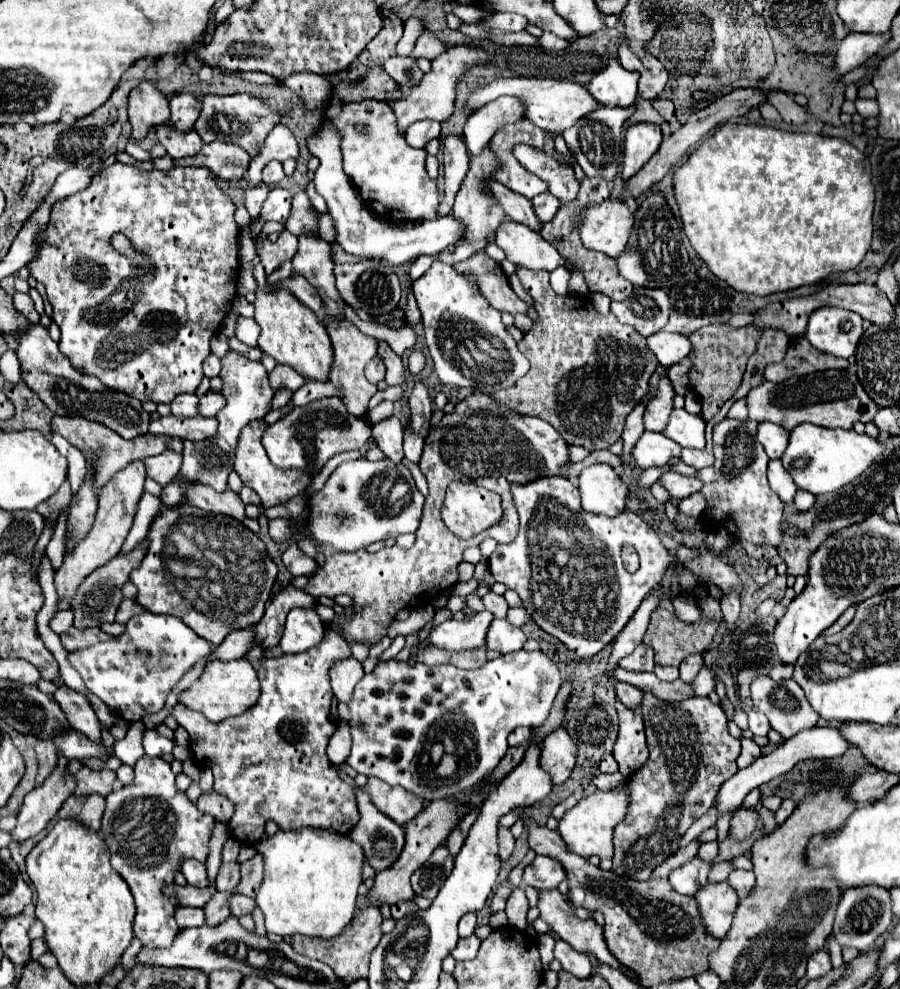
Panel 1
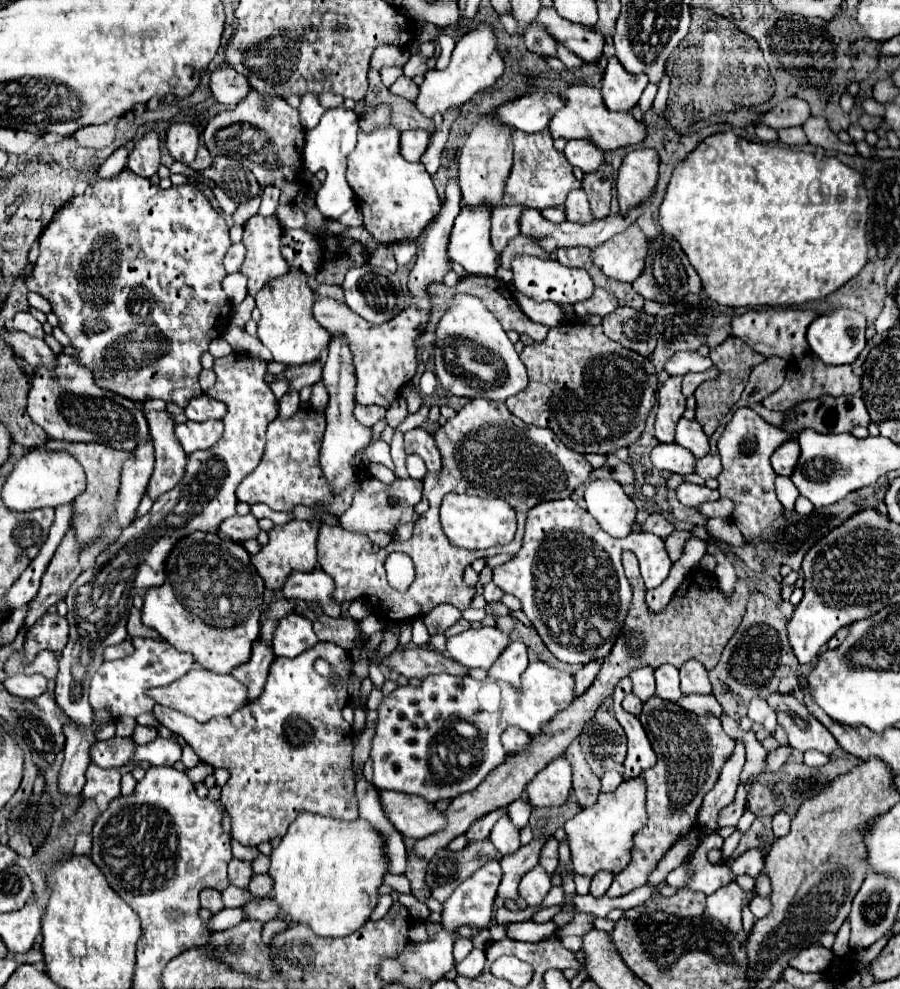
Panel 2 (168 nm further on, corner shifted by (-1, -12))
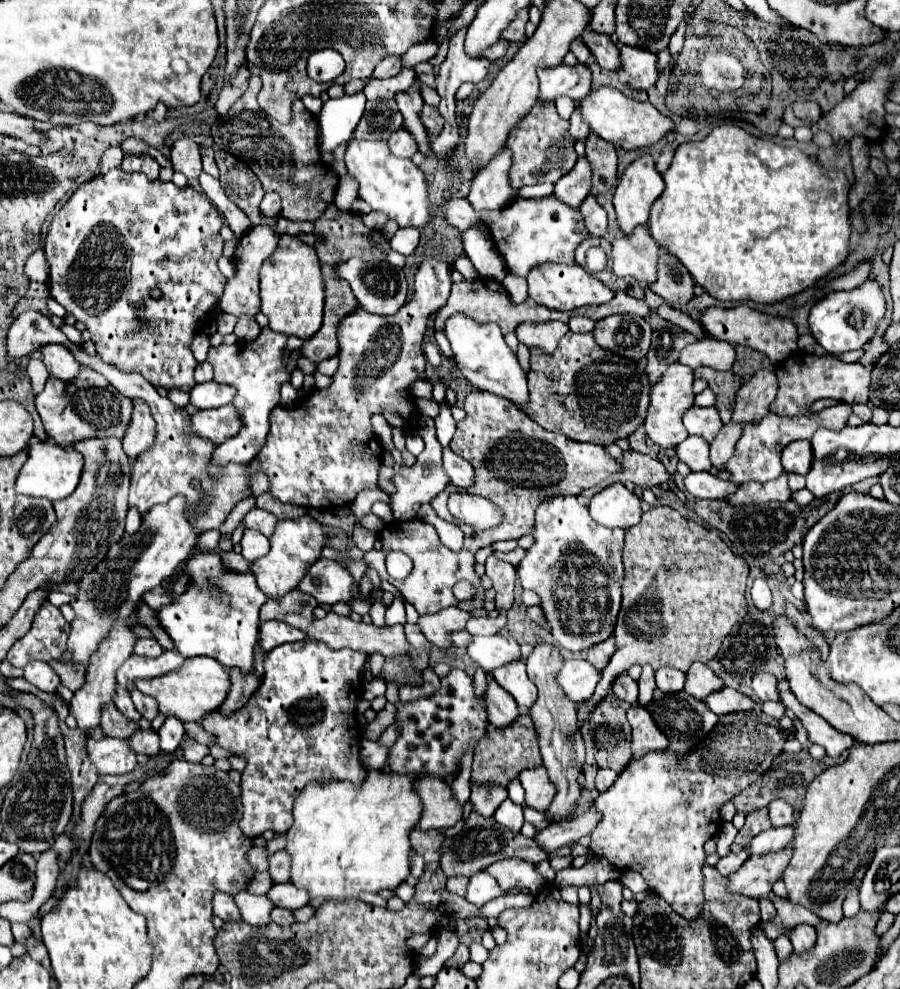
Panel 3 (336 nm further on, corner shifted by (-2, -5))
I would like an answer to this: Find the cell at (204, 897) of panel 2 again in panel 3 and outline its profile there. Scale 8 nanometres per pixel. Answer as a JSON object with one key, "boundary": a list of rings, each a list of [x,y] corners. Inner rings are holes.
{"boundary":[[[215,893],[213,909],[215,909],[215,915],[221,917],[223,921],[241,921],[239,907],[235,905],[233,897],[227,893]]]}

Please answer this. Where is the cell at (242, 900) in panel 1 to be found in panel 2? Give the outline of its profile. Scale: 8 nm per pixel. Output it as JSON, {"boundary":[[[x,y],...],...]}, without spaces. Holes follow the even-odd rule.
{"boundary":[[[252,900],[246,906],[242,906],[244,910],[244,918],[246,920],[260,920],[260,922],[270,922],[272,918],[276,918],[278,914],[278,904],[274,904],[274,900],[268,902],[260,902],[260,900]]]}

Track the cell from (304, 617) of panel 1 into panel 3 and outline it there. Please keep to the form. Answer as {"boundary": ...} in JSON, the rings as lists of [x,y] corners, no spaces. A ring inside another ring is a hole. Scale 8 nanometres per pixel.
{"boundary":[[[267,621],[267,623],[261,623],[261,629],[259,629],[259,643],[265,651],[271,651],[273,647],[283,643],[301,641],[305,637],[307,635],[301,629],[295,629],[283,621]]]}

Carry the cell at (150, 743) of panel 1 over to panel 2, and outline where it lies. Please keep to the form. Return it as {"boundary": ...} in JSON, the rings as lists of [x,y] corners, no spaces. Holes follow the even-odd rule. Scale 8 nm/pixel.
{"boundary":[[[156,738],[148,744],[136,744],[130,764],[134,762],[150,762],[152,766],[174,766],[180,760],[182,748],[168,738]]]}

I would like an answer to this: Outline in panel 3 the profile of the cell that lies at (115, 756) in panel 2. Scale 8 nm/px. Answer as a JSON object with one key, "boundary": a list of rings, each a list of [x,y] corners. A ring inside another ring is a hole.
{"boundary":[[[153,729],[139,731],[129,739],[129,745],[135,753],[145,753],[145,755],[157,755],[159,749],[159,735]]]}

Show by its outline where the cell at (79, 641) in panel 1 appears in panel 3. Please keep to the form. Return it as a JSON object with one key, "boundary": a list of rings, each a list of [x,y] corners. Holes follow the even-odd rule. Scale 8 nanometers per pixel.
{"boundary":[[[139,639],[135,645],[135,653],[143,655],[143,657],[159,657],[163,653],[163,649],[155,639]]]}

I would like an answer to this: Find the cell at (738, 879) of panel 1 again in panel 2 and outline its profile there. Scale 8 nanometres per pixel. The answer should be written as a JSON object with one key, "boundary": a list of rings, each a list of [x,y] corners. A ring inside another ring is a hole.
{"boundary":[[[754,896],[754,900],[750,902],[750,910],[752,910],[752,914],[754,914],[756,918],[760,918],[760,916],[764,916],[766,912],[770,912],[770,900],[768,900],[768,898],[758,898],[758,896]]]}

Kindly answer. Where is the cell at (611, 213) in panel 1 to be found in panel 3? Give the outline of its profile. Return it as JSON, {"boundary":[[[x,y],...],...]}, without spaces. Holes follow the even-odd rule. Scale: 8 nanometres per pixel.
{"boundary":[[[647,227],[635,229],[631,237],[621,237],[613,243],[613,273],[619,277],[635,277],[641,285],[651,285],[657,279],[659,245],[647,233]]]}

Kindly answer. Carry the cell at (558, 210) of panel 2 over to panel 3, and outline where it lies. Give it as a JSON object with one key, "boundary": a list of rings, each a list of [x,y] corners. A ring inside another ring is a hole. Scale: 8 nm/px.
{"boundary":[[[579,157],[575,167],[555,183],[555,195],[573,207],[579,207],[591,193],[591,163],[587,157]]]}

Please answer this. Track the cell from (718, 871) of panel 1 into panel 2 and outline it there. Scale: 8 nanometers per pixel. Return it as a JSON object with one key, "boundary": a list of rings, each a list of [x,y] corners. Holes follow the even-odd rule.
{"boundary":[[[758,848],[740,854],[740,856],[730,864],[732,880],[736,880],[740,874],[748,874],[748,876],[756,878],[756,876],[762,872],[762,856],[764,856],[764,852],[758,850]]]}

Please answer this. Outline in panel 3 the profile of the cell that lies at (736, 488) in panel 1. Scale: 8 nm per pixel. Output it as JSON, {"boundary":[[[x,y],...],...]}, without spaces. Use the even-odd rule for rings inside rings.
{"boundary":[[[839,403],[837,407],[829,407],[823,409],[821,413],[815,413],[811,417],[779,417],[769,413],[761,423],[757,425],[745,425],[743,435],[737,443],[737,449],[733,453],[733,457],[727,461],[727,471],[729,471],[729,479],[735,483],[745,483],[745,481],[769,481],[769,479],[777,479],[783,471],[781,467],[781,451],[797,441],[797,439],[811,439],[813,433],[819,427],[827,427],[827,429],[843,429],[847,425],[847,419],[851,415],[851,405],[847,403]]]}

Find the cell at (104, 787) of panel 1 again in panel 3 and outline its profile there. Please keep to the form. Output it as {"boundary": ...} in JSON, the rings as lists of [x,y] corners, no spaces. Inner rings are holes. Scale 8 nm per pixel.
{"boundary":[[[89,739],[87,751],[101,775],[123,775],[135,769],[137,759],[127,739]]]}

